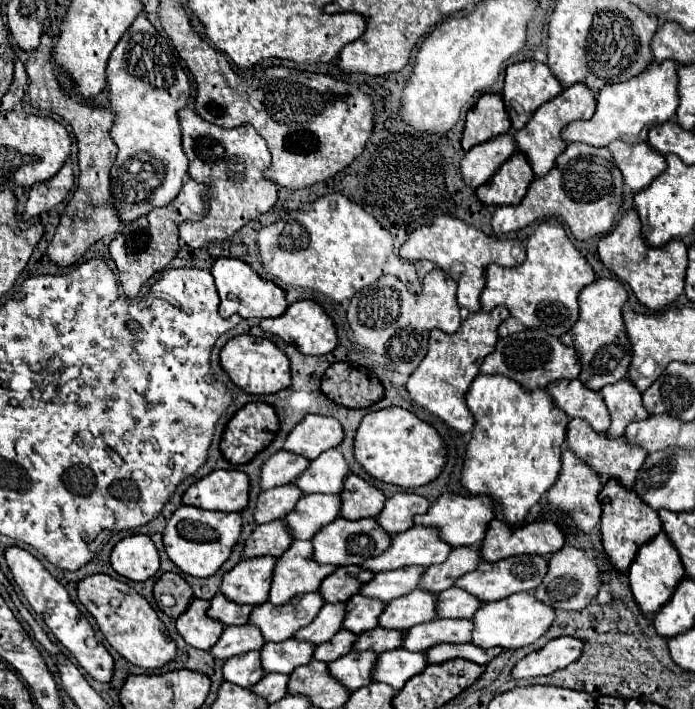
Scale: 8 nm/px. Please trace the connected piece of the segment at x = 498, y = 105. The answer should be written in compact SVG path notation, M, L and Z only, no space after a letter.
M487 93L467 113L461 145L465 151L469 151L471 147L481 145L483 141L489 141L493 137L499 137L507 133L509 129L511 129L511 123L509 123L501 95Z

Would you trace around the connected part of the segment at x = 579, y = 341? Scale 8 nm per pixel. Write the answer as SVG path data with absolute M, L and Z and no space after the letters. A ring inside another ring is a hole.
M597 279L579 293L579 319L577 323L559 337L567 347L573 347L581 361L579 381L591 389L601 391L605 385L613 385L627 377L631 361L631 343L623 329L621 307L627 301L627 289L619 279Z

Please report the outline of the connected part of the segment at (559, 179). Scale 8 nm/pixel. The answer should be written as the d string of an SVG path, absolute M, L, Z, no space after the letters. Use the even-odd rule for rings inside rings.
M571 143L557 157L553 169L545 177L533 179L519 205L497 207L491 219L493 233L505 235L531 225L535 219L561 215L561 221L567 223L571 235L577 241L587 241L589 237L611 231L615 215L621 207L621 195L623 195L623 177L617 165L613 163L609 149Z

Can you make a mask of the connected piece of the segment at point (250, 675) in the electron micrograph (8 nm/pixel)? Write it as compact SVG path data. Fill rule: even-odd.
M249 651L241 657L231 657L223 663L223 679L239 687L253 687L263 677L259 651Z

